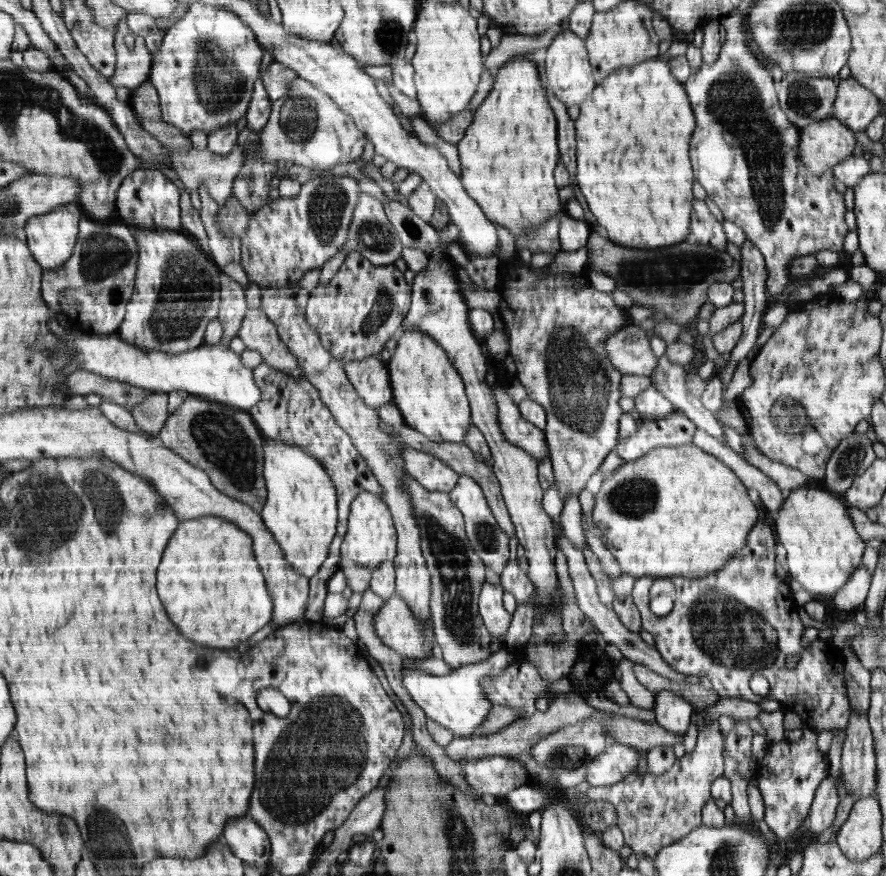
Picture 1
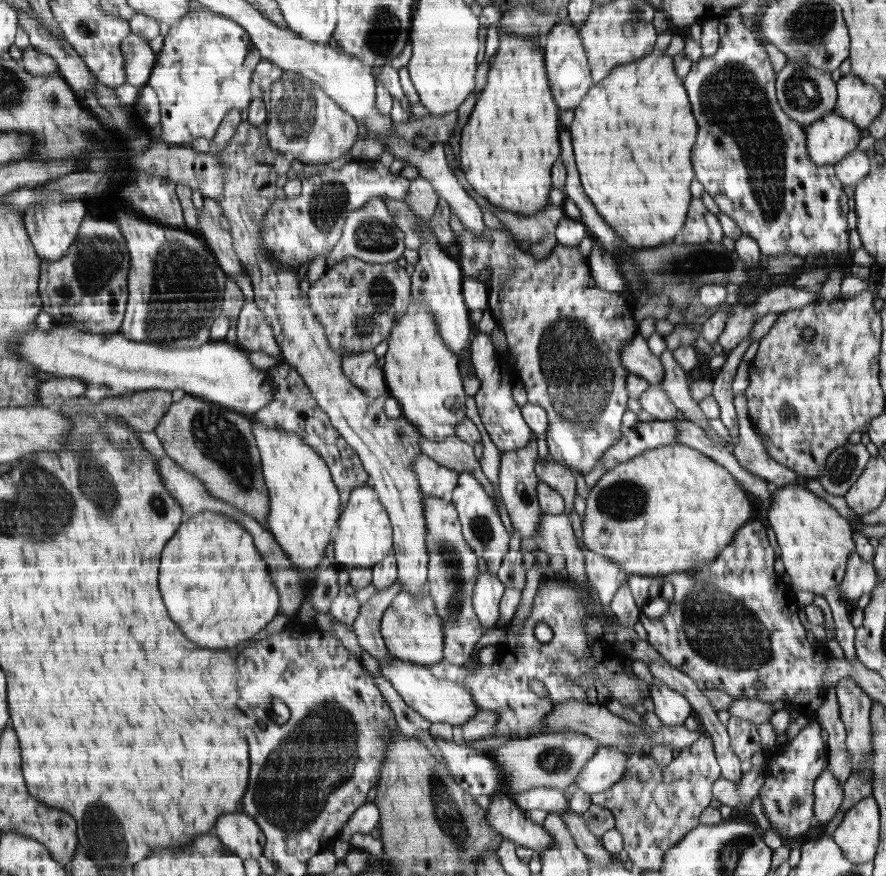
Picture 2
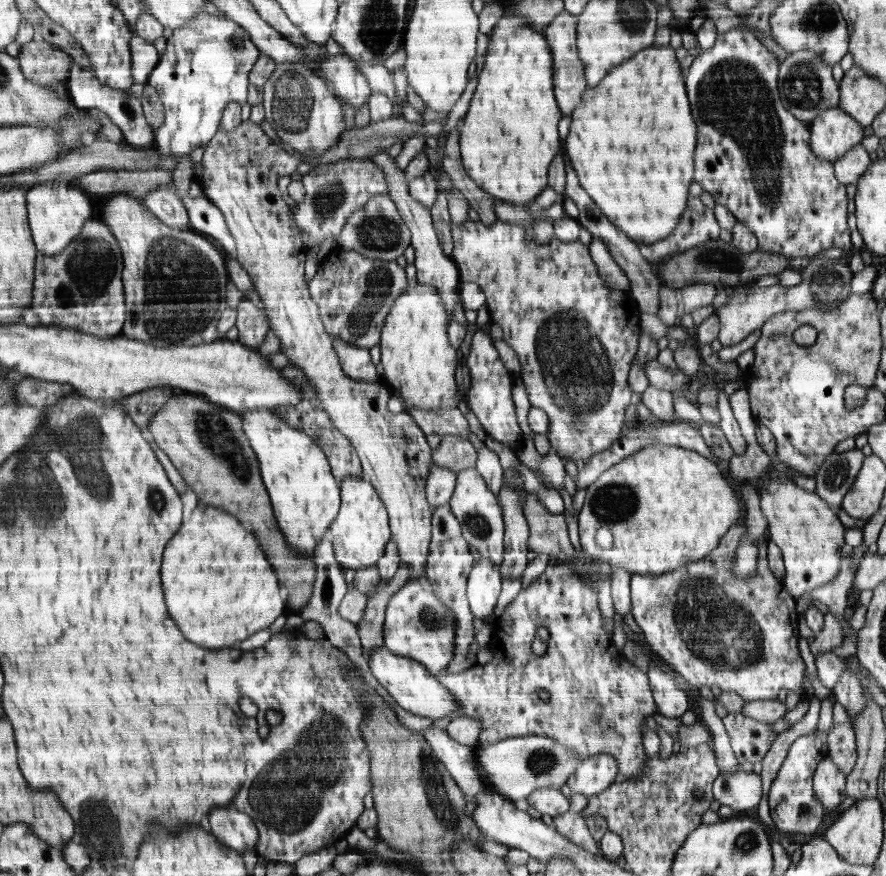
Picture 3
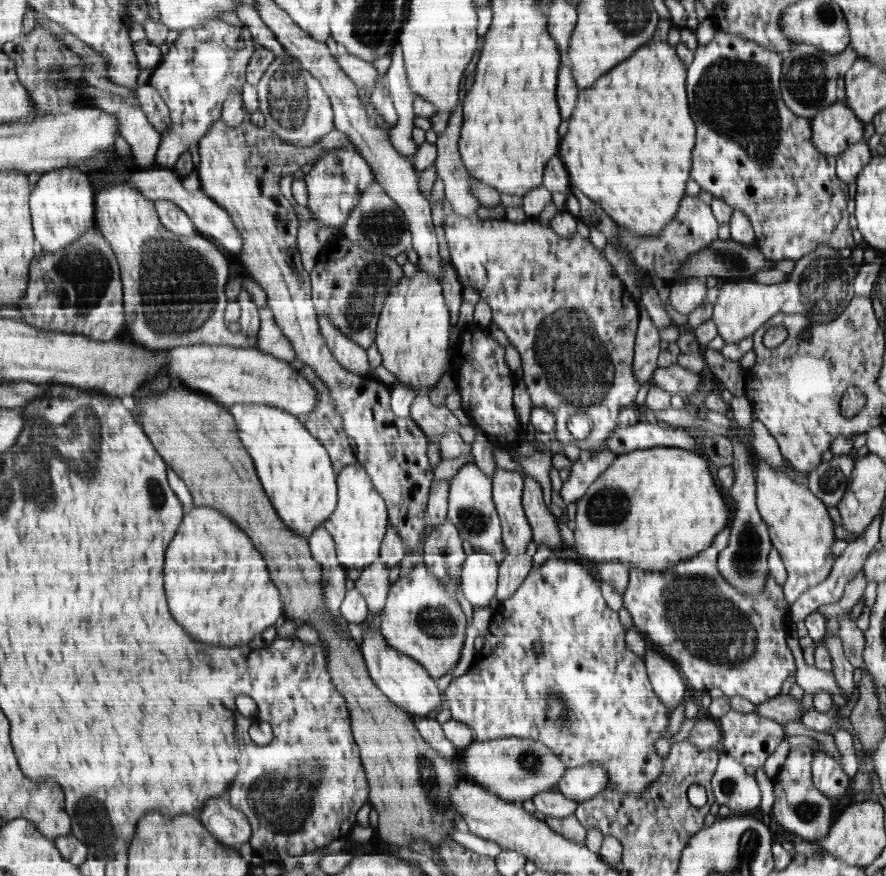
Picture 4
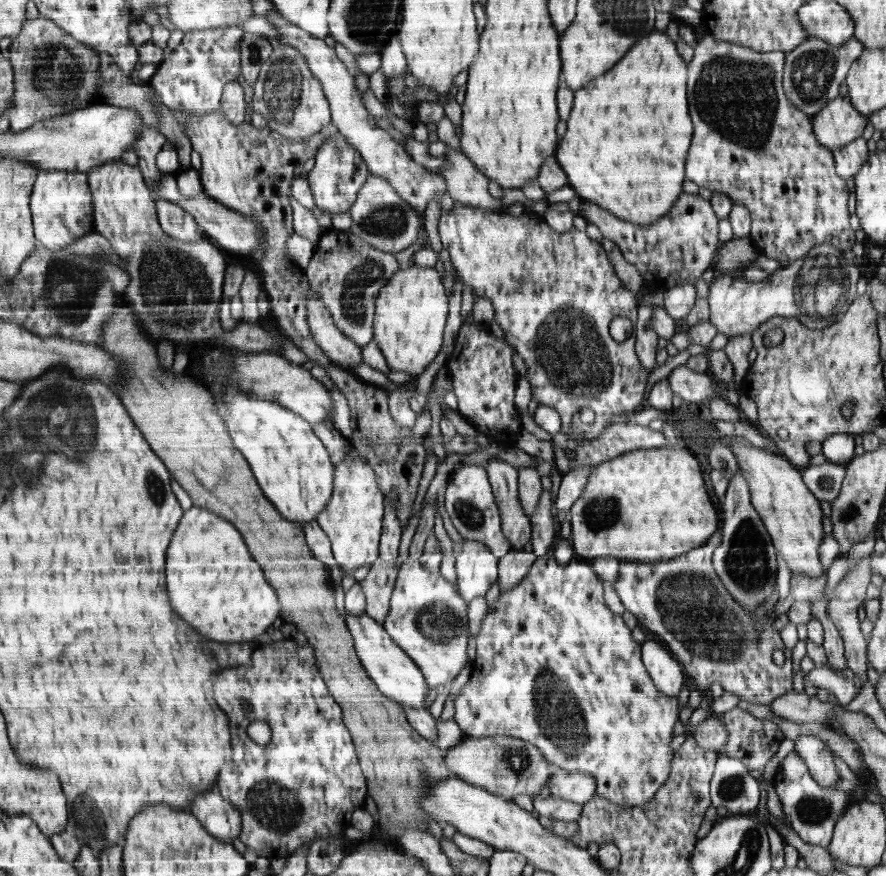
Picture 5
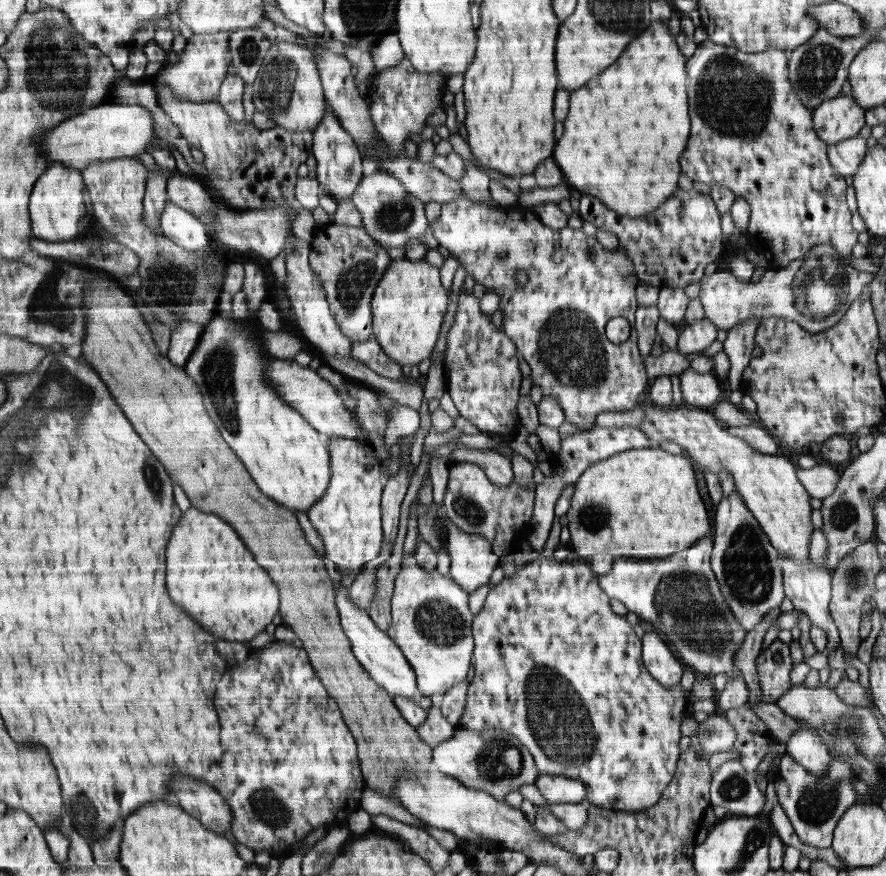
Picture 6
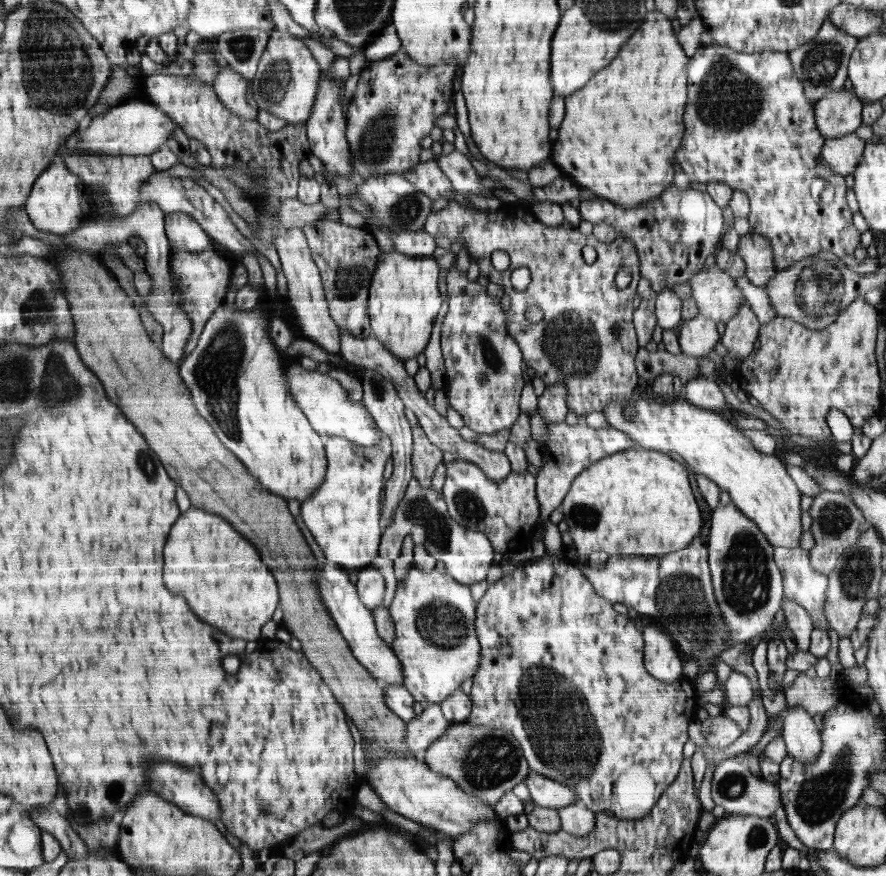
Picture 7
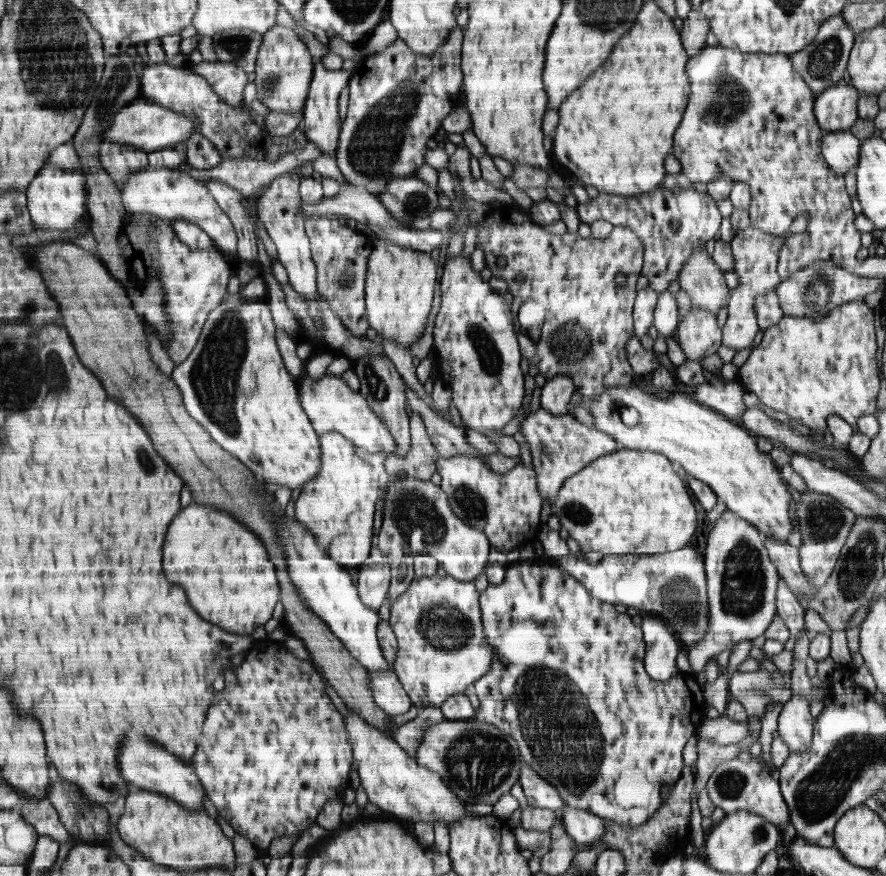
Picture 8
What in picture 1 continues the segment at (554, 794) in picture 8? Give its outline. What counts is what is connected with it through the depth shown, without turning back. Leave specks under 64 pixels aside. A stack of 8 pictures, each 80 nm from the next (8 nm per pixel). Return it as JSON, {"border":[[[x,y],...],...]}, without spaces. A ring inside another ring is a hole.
{"border":[[[611,743],[588,765],[586,782],[590,787],[610,787],[621,782],[636,773],[640,753],[631,746]]]}

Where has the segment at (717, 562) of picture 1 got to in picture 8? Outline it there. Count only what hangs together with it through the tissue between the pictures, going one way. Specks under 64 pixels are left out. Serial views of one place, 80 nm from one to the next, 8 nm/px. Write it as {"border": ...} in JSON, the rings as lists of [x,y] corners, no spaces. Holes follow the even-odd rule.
{"border":[[[621,449],[605,454],[569,476],[559,488],[551,511],[561,526],[581,546],[580,555],[602,552],[605,555],[655,555],[687,546],[698,528],[698,512],[684,482],[667,456],[662,453]]]}

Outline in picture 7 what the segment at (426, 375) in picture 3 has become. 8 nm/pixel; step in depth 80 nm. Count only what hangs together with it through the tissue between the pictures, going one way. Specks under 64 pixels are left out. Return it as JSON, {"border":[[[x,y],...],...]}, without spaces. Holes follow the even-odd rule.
{"border":[[[398,251],[382,252],[380,264],[370,287],[368,311],[372,320],[372,336],[395,357],[416,357],[426,348],[440,310],[438,264],[434,257],[408,256]]]}

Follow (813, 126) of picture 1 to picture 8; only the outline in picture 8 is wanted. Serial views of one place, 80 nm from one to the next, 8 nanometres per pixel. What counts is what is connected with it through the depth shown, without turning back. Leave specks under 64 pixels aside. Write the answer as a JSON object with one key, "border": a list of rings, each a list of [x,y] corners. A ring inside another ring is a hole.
{"border":[[[842,82],[829,86],[815,98],[813,111],[824,133],[849,130],[859,117],[859,95],[854,85]]]}

